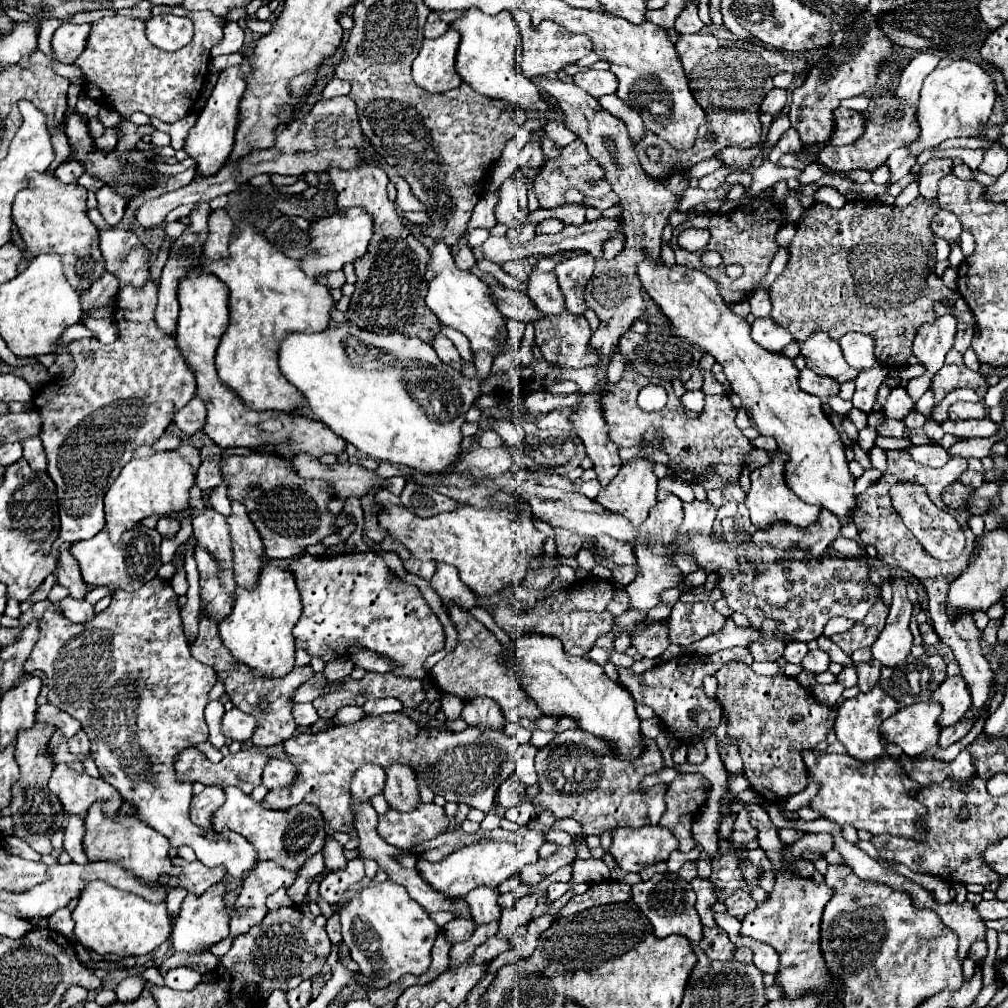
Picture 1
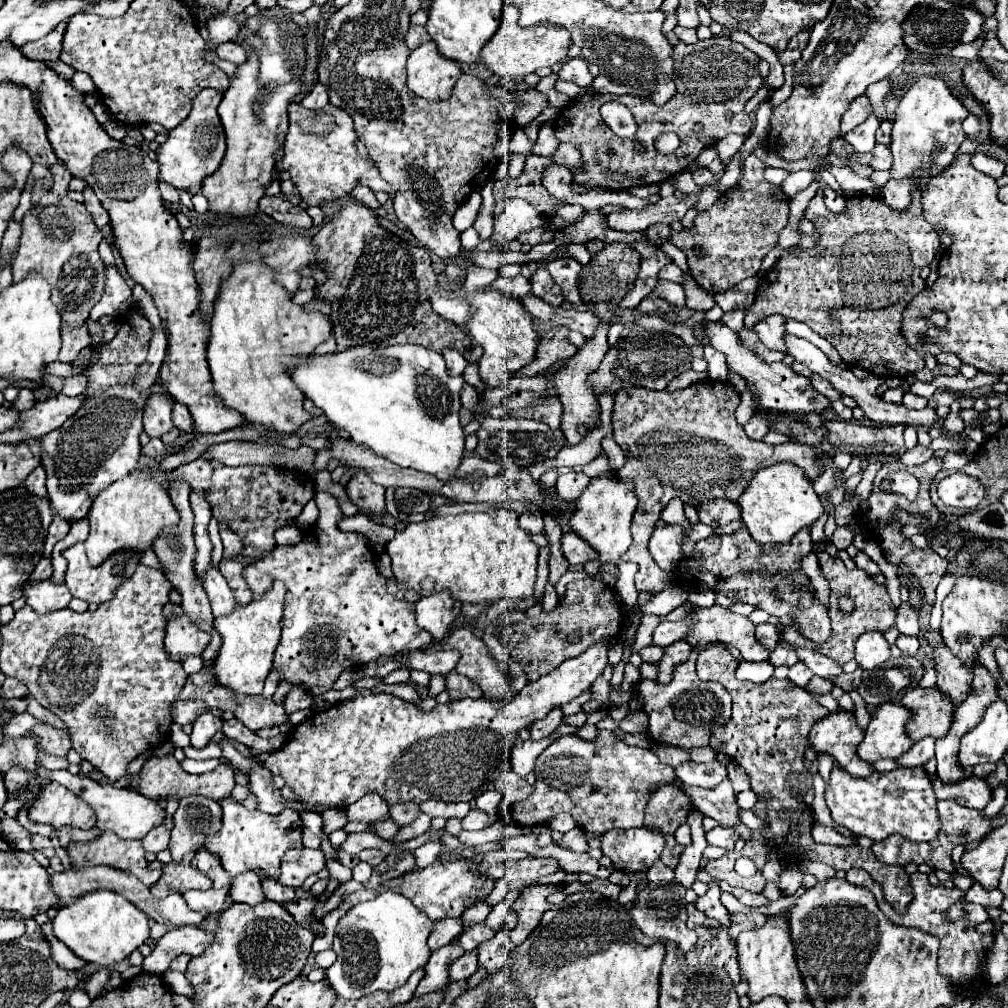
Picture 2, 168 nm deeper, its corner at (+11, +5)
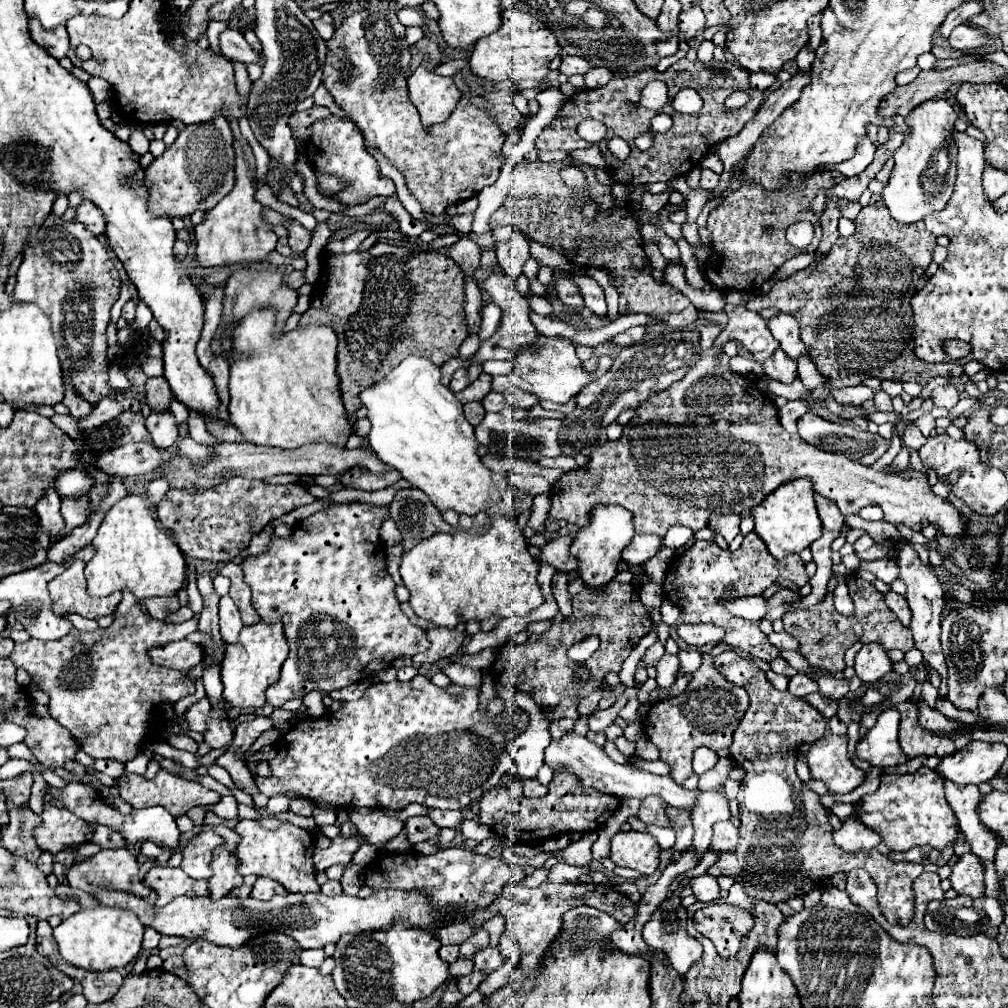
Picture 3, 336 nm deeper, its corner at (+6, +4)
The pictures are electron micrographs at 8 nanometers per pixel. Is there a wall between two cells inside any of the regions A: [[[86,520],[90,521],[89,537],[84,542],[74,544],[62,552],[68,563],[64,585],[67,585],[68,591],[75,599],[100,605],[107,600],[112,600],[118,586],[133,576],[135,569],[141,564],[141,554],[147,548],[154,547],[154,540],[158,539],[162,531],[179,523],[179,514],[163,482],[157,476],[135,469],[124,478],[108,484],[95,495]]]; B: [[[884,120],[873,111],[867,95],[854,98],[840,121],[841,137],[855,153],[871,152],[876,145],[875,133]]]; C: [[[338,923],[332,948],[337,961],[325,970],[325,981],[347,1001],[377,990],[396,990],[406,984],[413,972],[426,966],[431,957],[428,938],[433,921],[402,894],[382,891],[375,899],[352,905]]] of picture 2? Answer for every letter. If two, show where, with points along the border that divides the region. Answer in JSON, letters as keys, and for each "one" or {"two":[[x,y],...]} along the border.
{"A":{"two":[[84,542],[87,558],[93,565],[97,565],[117,550],[136,550],[140,554]]},"B":{"two":[[872,111],[862,122],[843,136]]},"C":"one"}

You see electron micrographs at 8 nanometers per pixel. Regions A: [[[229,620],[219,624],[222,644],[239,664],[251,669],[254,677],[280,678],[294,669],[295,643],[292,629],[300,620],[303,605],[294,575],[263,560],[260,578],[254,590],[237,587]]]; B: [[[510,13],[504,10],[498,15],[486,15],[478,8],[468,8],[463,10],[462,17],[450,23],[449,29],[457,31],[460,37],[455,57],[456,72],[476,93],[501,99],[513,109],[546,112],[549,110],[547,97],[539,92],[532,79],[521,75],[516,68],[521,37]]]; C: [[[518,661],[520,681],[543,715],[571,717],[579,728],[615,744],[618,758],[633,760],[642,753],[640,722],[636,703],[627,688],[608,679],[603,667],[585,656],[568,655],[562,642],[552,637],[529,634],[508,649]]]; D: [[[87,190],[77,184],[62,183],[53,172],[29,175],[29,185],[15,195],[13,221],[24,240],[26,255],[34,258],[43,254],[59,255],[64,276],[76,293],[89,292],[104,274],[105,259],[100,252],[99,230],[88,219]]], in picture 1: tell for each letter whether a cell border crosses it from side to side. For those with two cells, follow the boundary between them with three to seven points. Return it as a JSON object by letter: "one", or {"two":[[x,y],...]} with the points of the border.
{"A":"one","B":"one","C":"one","D":"one"}

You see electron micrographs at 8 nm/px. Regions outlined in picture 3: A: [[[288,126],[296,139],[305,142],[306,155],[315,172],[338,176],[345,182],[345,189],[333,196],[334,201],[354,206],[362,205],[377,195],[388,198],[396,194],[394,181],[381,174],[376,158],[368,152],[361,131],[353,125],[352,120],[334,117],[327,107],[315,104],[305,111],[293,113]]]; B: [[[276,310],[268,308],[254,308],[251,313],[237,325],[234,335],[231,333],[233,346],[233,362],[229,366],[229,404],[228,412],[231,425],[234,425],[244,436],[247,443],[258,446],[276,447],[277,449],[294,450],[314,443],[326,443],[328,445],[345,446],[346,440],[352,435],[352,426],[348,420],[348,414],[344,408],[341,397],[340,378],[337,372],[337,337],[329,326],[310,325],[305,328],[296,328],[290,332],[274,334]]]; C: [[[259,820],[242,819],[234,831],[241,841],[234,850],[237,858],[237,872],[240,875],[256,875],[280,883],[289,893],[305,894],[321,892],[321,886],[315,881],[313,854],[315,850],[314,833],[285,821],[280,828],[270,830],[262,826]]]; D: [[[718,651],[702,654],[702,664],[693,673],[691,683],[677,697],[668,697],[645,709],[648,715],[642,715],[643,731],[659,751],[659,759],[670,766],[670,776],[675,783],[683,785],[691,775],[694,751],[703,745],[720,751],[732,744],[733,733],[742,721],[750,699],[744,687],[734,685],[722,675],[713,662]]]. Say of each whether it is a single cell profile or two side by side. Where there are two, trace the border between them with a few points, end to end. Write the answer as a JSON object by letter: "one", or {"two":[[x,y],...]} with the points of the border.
{"A":{"two":[[330,113],[327,117],[318,119],[311,126],[312,132],[306,142]]},"B":"one","C":"one","D":"one"}

